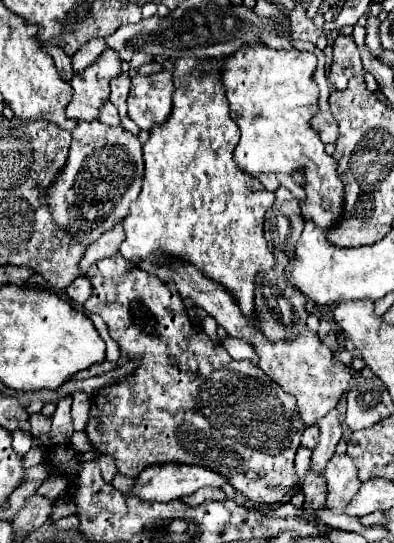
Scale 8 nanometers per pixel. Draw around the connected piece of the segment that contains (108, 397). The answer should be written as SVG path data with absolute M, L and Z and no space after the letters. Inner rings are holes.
M120 253L94 263L86 271L86 277L92 283L94 293L84 303L84 309L88 313L98 313L104 319L110 337L120 345L122 355L140 359L140 367L134 373L94 393L86 427L86 435L94 449L112 455L124 477L136 477L148 465L156 463L208 467L228 479L234 491L246 501L258 505L274 505L290 489L298 487L294 457L304 433L304 421L300 421L294 395L286 393L252 361L234 361L220 343L216 349L210 337L186 319L186 307L180 293L174 289L170 291L170 287L152 273L136 269Z

